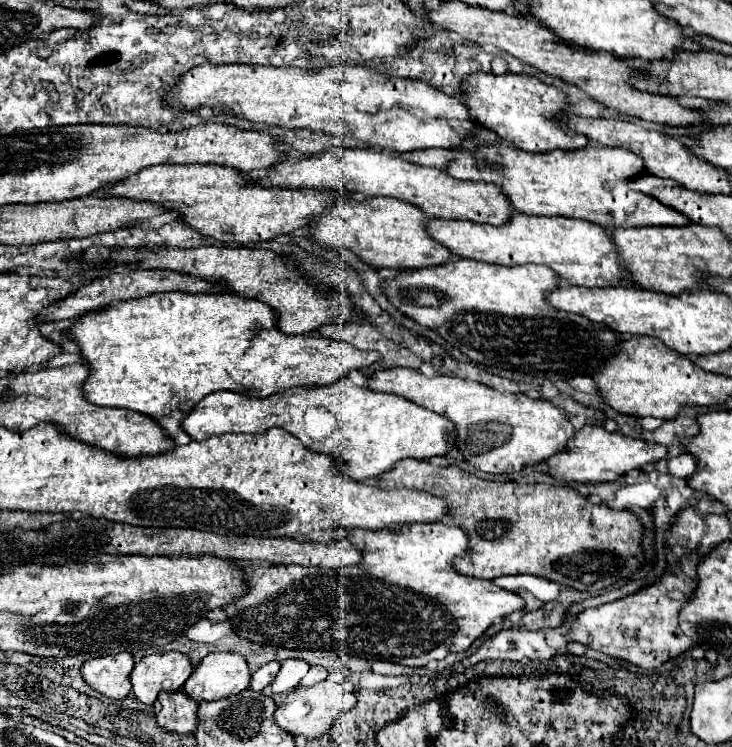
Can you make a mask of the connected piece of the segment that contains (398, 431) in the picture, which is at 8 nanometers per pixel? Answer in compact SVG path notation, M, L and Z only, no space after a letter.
M346 378L326 388L286 390L284 394L262 400L236 392L212 392L192 408L180 426L192 440L204 440L216 434L262 434L278 426L296 436L308 450L334 456L342 472L358 482L388 472L404 458L428 460L432 456L444 456L452 446L452 422L444 416L432 414L394 394L376 394L368 388L354 386Z

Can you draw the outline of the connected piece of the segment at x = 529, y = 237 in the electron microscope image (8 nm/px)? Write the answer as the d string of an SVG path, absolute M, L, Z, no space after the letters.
M516 212L502 226L476 224L468 220L432 218L426 222L426 230L430 238L448 248L458 258L504 266L518 266L528 262L544 264L570 284L588 288L628 284L624 282L626 272L618 264L616 246L608 238L608 232L598 224L586 220L574 220L564 216L528 216Z

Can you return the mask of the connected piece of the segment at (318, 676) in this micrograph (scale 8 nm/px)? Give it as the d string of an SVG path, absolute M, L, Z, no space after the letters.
M312 666L312 668L308 670L308 674L306 674L306 678L304 678L300 684L302 684L302 686L312 686L312 684L318 684L320 680L326 680L326 676L328 676L328 672L326 672L324 668Z

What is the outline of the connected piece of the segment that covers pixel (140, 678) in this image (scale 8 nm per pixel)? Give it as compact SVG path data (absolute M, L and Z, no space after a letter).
M166 652L144 656L130 674L132 694L144 704L154 704L160 692L180 690L190 674L192 664L186 654Z

